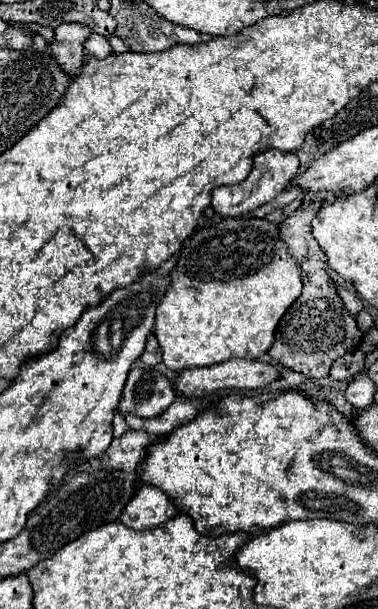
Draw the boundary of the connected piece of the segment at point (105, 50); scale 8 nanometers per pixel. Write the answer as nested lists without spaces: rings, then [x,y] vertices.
[[[99,34],[91,36],[85,42],[85,50],[87,50],[87,56],[89,58],[97,58],[97,60],[103,60],[103,58],[115,54],[113,48],[111,48],[111,44],[109,44],[109,40],[105,36],[99,36]]]

